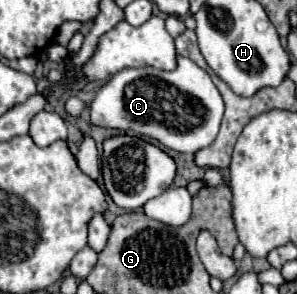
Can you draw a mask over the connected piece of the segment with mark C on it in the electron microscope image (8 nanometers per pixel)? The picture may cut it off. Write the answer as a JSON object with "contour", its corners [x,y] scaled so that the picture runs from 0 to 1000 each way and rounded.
{"contour":[[[599,190],[599,224],[572,245],[532,238],[532,231],[424,231],[397,252],[384,252],[323,320],[323,333],[303,354],[303,408],[323,429],[364,429],[397,435],[404,449],[431,449],[444,463],[512,463],[539,476],[559,503],[660,524],[667,510],[707,497],[721,469],[734,463],[734,435],[754,395],[754,340],[721,293],[714,265],[694,238],[680,238],[660,211],[640,197]]]}

